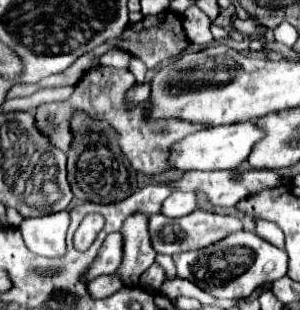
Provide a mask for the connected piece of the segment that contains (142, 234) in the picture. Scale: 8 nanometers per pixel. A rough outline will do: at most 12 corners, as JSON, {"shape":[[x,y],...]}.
{"shape":[[148,215],[122,225],[124,261],[116,271],[124,285],[138,285],[154,263]]}

